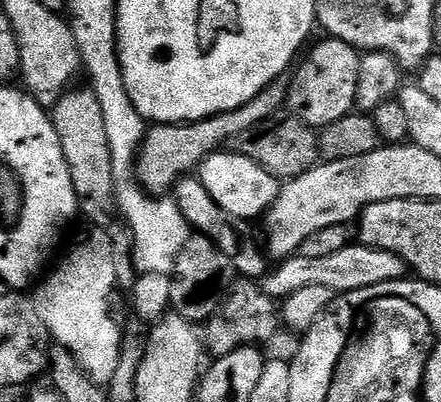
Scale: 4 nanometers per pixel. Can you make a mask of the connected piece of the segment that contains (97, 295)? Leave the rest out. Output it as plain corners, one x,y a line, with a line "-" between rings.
91,229
53,267
42,276
43,284
33,291
37,317
41,317
48,336
79,362
89,378
100,385
110,384
113,373
117,371
124,337
120,324
115,323
109,313
109,301
117,291
115,250
110,234
103,229

